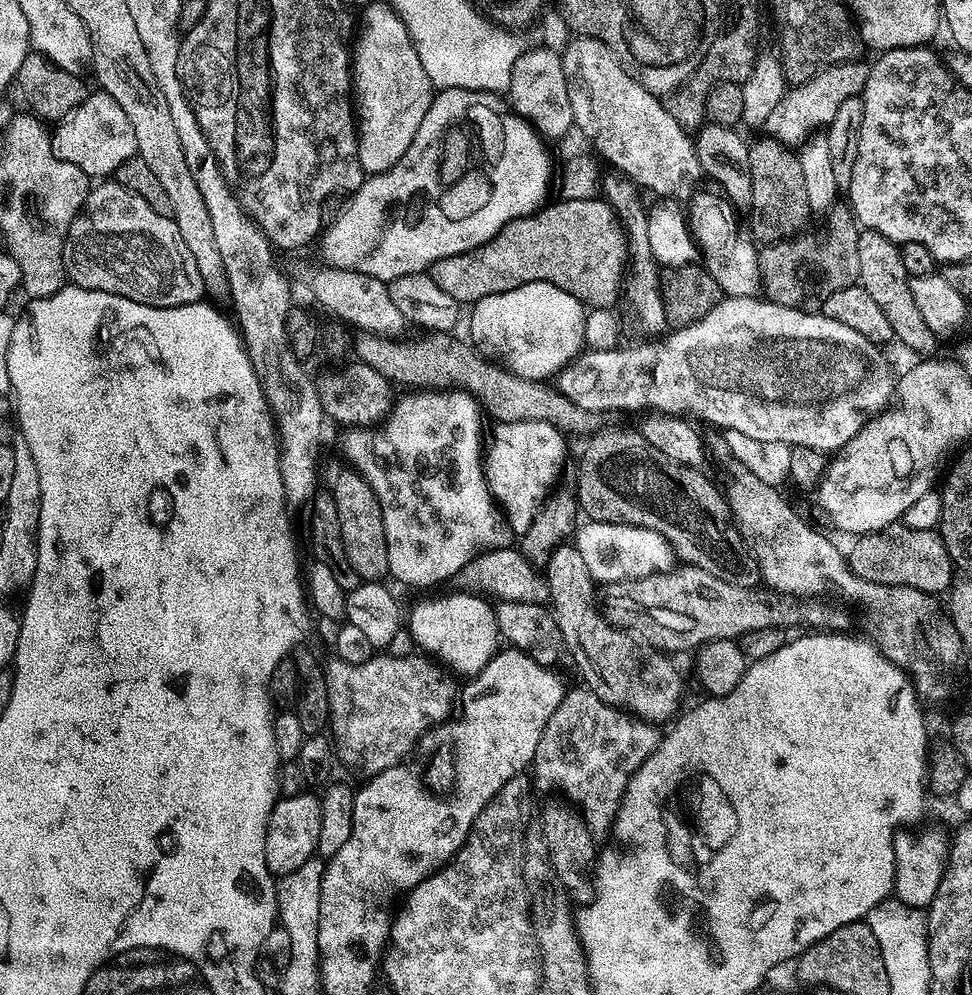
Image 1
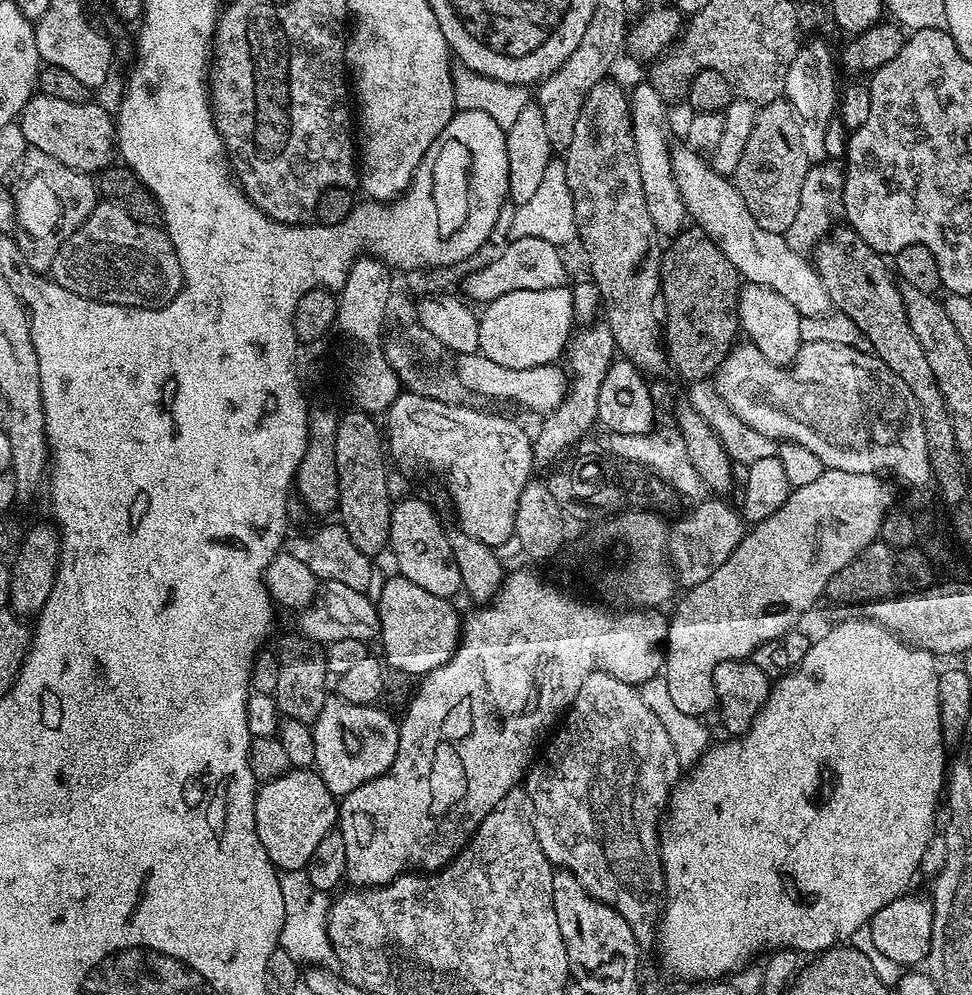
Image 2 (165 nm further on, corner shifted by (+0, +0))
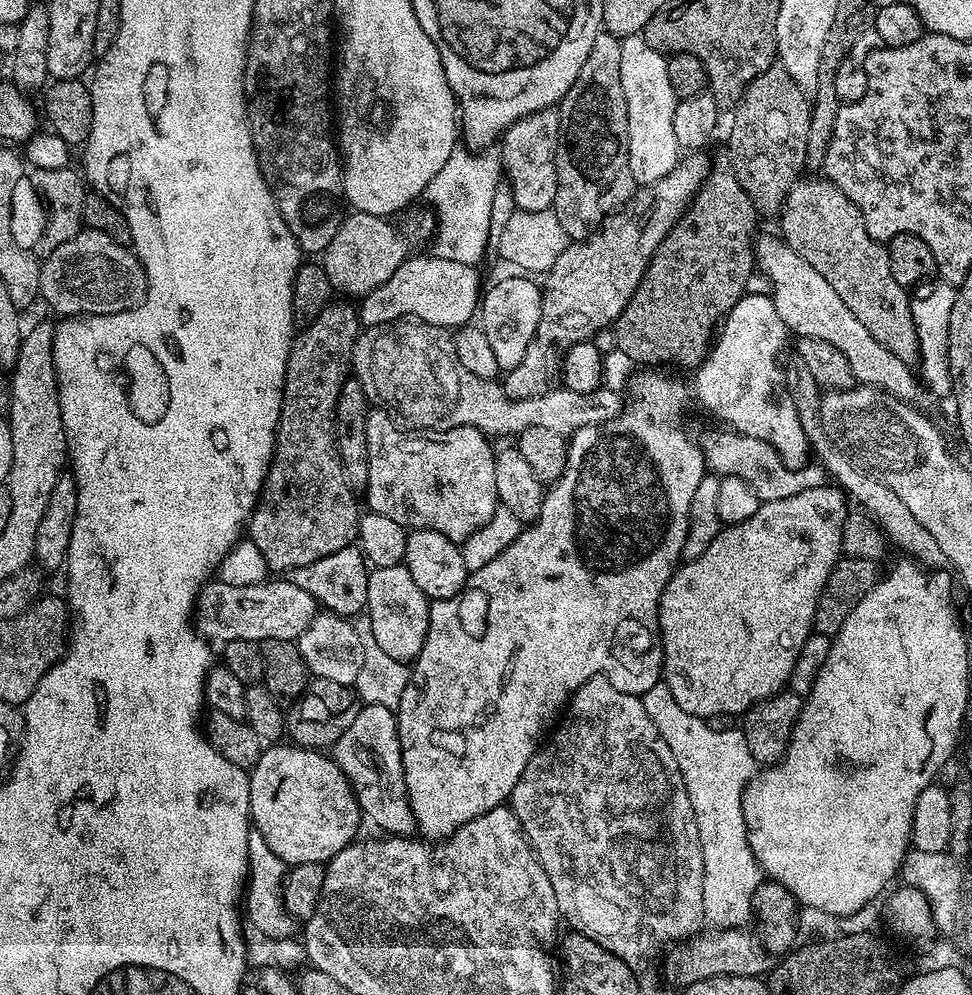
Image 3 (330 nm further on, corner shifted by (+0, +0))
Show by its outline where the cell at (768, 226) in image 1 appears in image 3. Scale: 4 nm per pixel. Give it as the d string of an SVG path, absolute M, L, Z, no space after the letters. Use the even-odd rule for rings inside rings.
M773 66L749 82L747 90L740 95L735 108L736 113L732 116L732 133L728 136L731 170L738 178L742 190L746 190L757 213L761 217L775 217L783 210L788 191L801 179L806 168L807 134L810 131L812 112L809 93L802 91L798 82L794 82L794 78L790 78L790 74L786 74L784 68Z

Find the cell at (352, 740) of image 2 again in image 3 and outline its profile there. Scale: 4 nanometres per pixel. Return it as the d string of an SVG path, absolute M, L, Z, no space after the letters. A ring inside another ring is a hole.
M364 704L358 718L350 722L346 734L337 738L334 745L336 765L346 774L360 803L360 811L388 836L411 837L418 825L408 801L408 787L402 766L402 750L398 738L396 713L386 706Z

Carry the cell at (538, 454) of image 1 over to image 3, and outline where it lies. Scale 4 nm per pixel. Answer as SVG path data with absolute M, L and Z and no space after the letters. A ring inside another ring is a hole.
M369 407L366 418L366 440L370 450L370 478L366 489L367 511L390 518L407 530L434 530L457 542L468 540L479 528L486 526L486 522L490 522L498 507L495 488L497 453L492 450L493 441L485 433L470 426L450 428L439 434L403 436L396 429L395 423L397 424L397 421L388 409Z

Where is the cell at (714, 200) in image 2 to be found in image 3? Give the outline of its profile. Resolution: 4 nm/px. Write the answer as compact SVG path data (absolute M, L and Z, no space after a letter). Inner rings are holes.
M773 236L755 245L754 264L759 271L760 268L764 271L765 278L772 283L772 301L778 310L778 318L782 318L789 333L797 337L822 338L822 342L836 346L850 364L853 381L869 388L879 388L901 402L915 401L920 388L922 392L922 384L913 369L890 354L890 350L886 350L886 346L882 346L882 342L878 342L878 338L874 338L874 334L870 334L870 330L854 318L846 302L842 302L842 298L838 298L838 293L830 287L830 282L826 282L826 278L822 278L822 274L818 274L806 258L799 256L783 239Z

